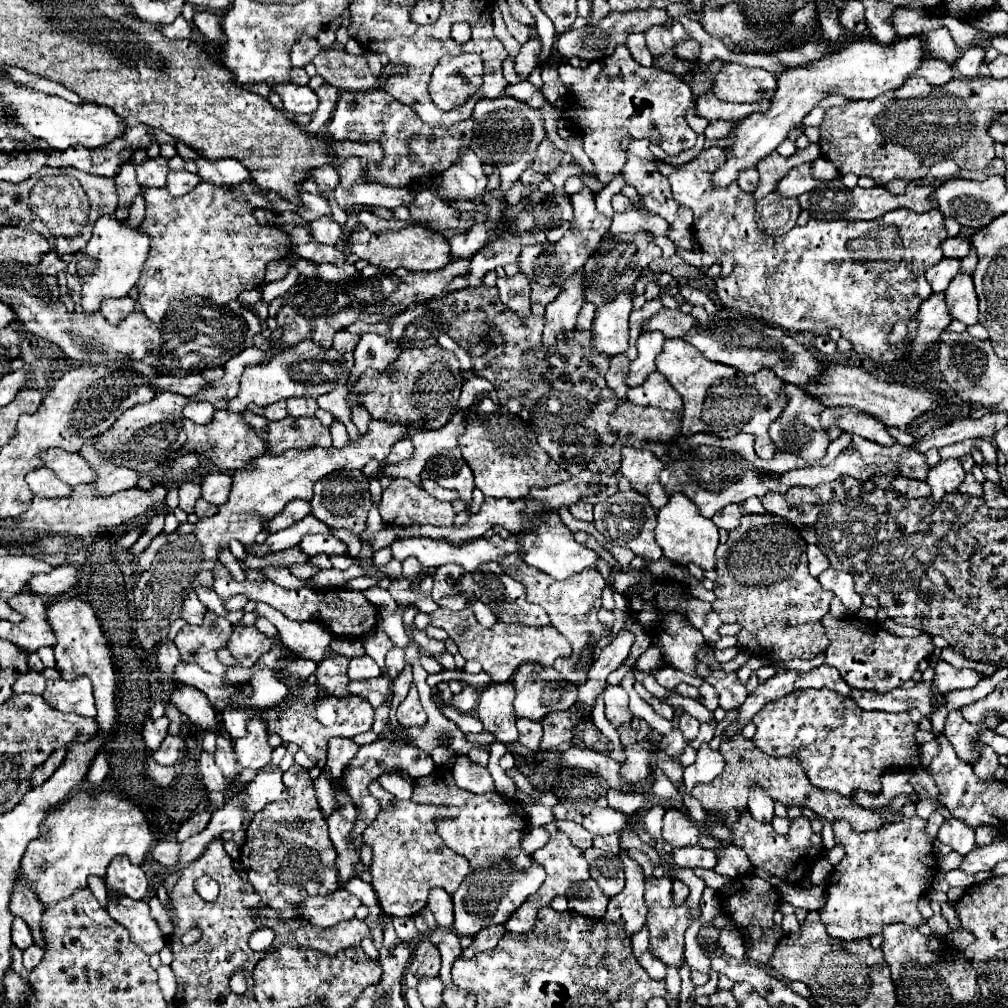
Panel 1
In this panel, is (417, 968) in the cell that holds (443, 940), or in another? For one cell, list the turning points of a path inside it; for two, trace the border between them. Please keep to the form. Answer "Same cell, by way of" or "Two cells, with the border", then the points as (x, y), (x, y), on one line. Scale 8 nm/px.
Two cells, with the border (427, 937), (432, 941), (432, 944), (434, 944), (434, 946), (436, 946), (436, 948), (439, 950), (441, 956), (441, 968), (439, 971), (439, 977)

